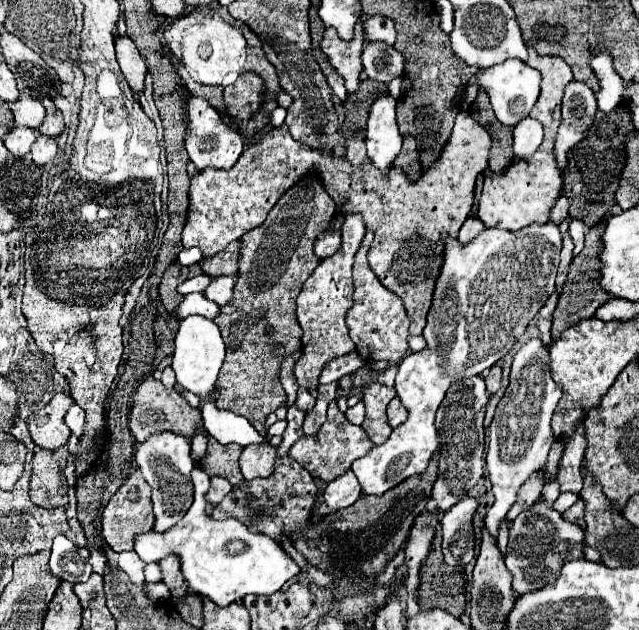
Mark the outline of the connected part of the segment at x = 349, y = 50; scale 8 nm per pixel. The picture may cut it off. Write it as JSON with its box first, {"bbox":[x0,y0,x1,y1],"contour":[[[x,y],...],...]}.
{"bbox":[320,23,364,93],"contour":[[[358,23],[356,35],[350,43],[342,43],[342,39],[338,39],[336,31],[332,27],[328,27],[324,31],[324,39],[320,43],[320,49],[328,57],[328,63],[344,79],[346,91],[354,93],[360,85],[358,77],[360,77],[360,71],[362,71],[362,61],[360,61],[360,55],[362,55],[362,49],[364,49],[362,23]]]}

